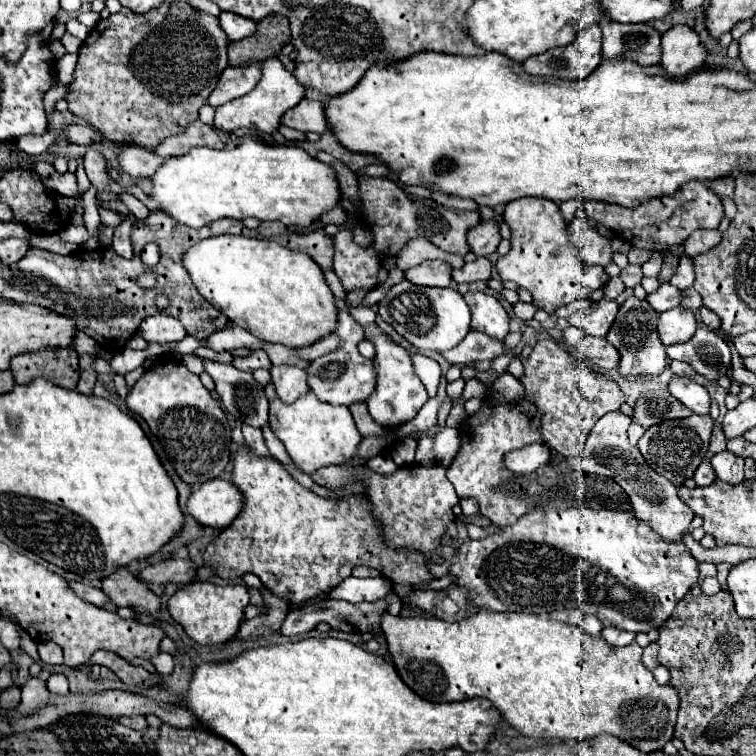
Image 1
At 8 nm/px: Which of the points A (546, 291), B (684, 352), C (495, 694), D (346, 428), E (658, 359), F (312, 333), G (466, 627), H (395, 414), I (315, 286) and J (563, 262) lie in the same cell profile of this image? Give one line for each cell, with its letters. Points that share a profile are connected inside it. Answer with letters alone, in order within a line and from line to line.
A J
B
C G
D
E
F I
H

